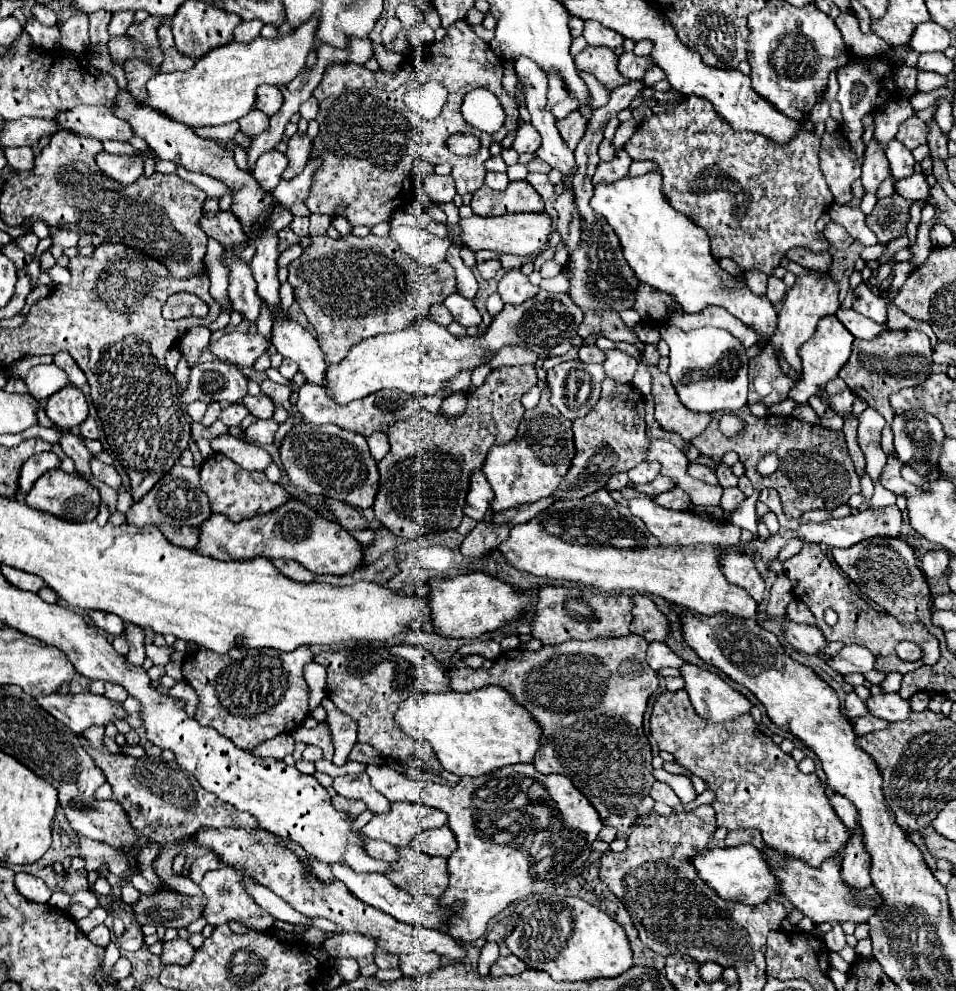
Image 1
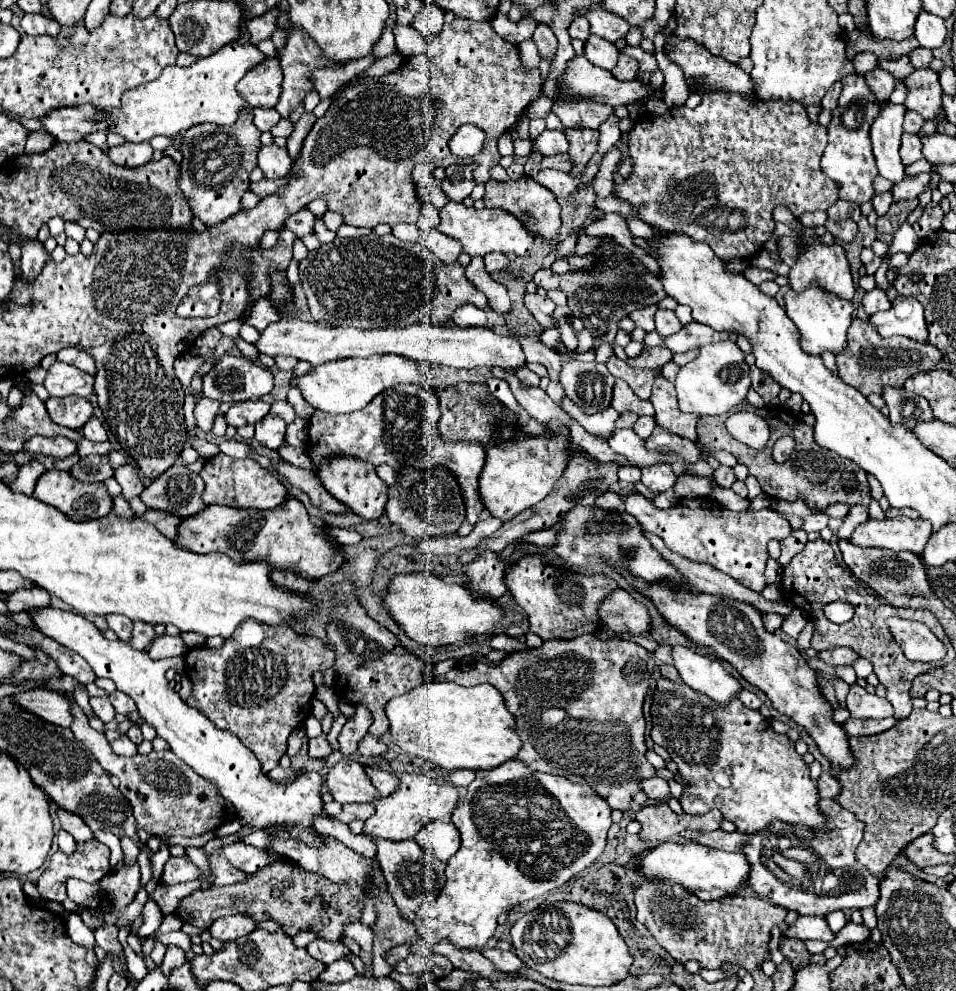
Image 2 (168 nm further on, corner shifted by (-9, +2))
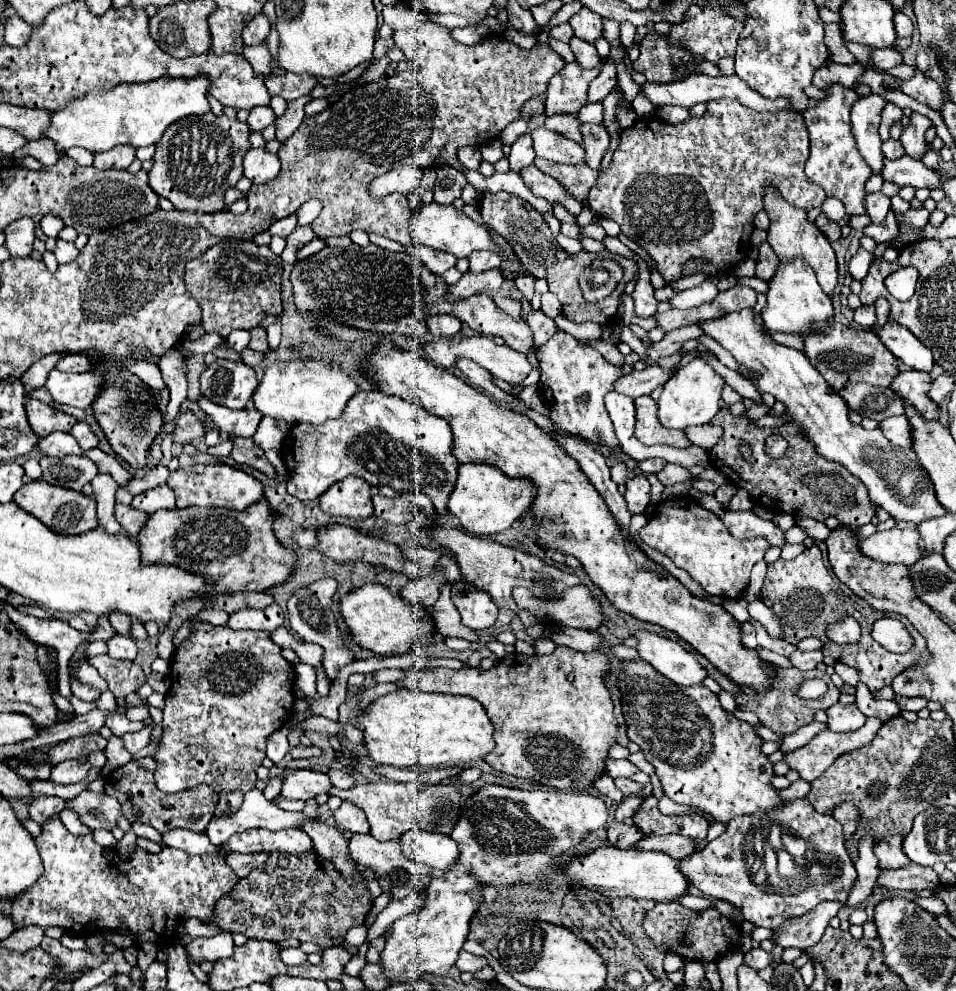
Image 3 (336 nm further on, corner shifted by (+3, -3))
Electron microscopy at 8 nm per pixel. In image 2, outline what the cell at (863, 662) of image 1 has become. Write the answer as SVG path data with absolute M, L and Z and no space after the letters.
M832 648L832 650L824 650L824 652L820 652L818 654L826 664L830 664L830 666L852 666L856 660L858 660L858 656L856 656L856 652L852 652L852 648Z

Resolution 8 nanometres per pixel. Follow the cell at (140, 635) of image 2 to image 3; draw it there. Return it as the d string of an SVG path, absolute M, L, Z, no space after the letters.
M110 613L110 623L120 635L128 635L130 631L130 617L126 613Z

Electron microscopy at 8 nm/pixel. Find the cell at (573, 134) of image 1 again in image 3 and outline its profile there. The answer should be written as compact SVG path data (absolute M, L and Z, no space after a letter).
M602 61L596 69L584 69L580 63L566 63L556 77L552 77L546 91L546 115L572 113L576 115L586 105L588 83L600 73Z

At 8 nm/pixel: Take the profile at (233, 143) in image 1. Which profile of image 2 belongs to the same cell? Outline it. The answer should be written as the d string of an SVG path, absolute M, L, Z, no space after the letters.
M242 110L236 124L228 128L216 124L198 124L180 136L180 150L184 154L180 164L180 190L184 192L192 214L208 228L212 228L212 224L220 224L220 220L228 220L228 216L234 216L242 210L240 198L250 186L248 174L252 168L256 168L256 154L262 148L260 134L262 132L252 122L252 112Z

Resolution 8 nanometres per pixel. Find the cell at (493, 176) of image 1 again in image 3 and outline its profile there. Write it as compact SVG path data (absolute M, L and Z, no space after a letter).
M478 147L458 149L456 155L458 155L460 163L462 163L466 169L478 169L478 165L482 163L482 155L480 155L480 149L478 149Z

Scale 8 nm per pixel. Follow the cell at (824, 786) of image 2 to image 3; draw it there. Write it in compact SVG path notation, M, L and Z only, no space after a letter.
M798 779L798 781L794 781L790 787L780 789L780 797L786 797L786 801L802 799L802 797L806 797L806 795L808 795L808 791L810 791L810 783L808 783L808 781Z

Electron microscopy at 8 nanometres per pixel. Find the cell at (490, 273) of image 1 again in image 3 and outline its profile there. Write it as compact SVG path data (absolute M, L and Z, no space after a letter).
M476 251L468 255L468 261L470 261L470 273L482 273L486 269L500 267L502 259L492 251Z

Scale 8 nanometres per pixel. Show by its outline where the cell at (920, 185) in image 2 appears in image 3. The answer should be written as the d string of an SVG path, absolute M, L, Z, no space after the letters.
M880 191L878 193L866 193L864 207L866 207L866 215L870 217L870 221L880 225L890 211L890 199L886 195L882 195Z

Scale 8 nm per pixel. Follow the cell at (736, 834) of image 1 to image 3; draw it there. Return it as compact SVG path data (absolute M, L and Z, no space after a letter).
M660 835L660 837L644 837L634 847L642 851L662 851L668 853L672 859L684 859L694 853L696 841L684 835Z

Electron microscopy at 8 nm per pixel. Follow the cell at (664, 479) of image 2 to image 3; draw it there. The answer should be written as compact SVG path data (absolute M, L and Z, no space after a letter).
M636 473L626 481L624 499L626 499L628 511L632 511L632 515L640 515L646 511L646 507L650 503L650 483L644 473Z

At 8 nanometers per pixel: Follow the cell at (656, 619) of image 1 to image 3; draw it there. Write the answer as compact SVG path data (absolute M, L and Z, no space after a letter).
M584 585L566 589L556 599L534 597L534 593L524 587L516 587L512 597L516 605L520 605L520 609L532 611L534 617L548 619L558 625L592 631L604 621L600 603L590 595L590 591Z

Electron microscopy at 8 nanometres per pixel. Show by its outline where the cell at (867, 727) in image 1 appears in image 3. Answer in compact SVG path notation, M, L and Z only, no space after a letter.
M868 717L862 729L850 731L850 733L834 733L830 729L818 733L808 745L786 753L784 761L790 769L798 771L800 779L814 781L824 773L826 767L830 767L840 755L860 749L862 745L870 743L880 729L882 721L878 717Z

